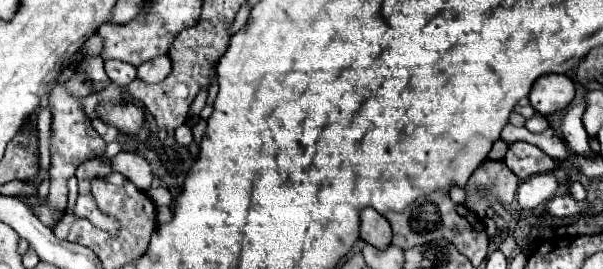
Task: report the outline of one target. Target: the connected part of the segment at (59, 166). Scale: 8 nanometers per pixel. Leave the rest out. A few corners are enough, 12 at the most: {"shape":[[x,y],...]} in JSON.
{"shape":[[74,59],[50,91],[50,193],[64,213],[68,179],[80,163],[102,157],[106,143],[82,101],[64,87]]}

